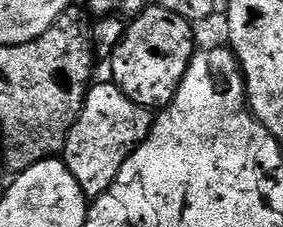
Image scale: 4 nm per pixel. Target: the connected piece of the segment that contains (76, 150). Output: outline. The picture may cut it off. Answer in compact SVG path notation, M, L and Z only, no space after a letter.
M95 82L88 88L81 114L69 130L61 153L69 174L77 178L77 186L81 186L89 198L105 194L109 186L113 186L117 174L121 174L121 166L125 166L128 158L151 133L153 123L148 109L129 99L113 82L106 83Z

